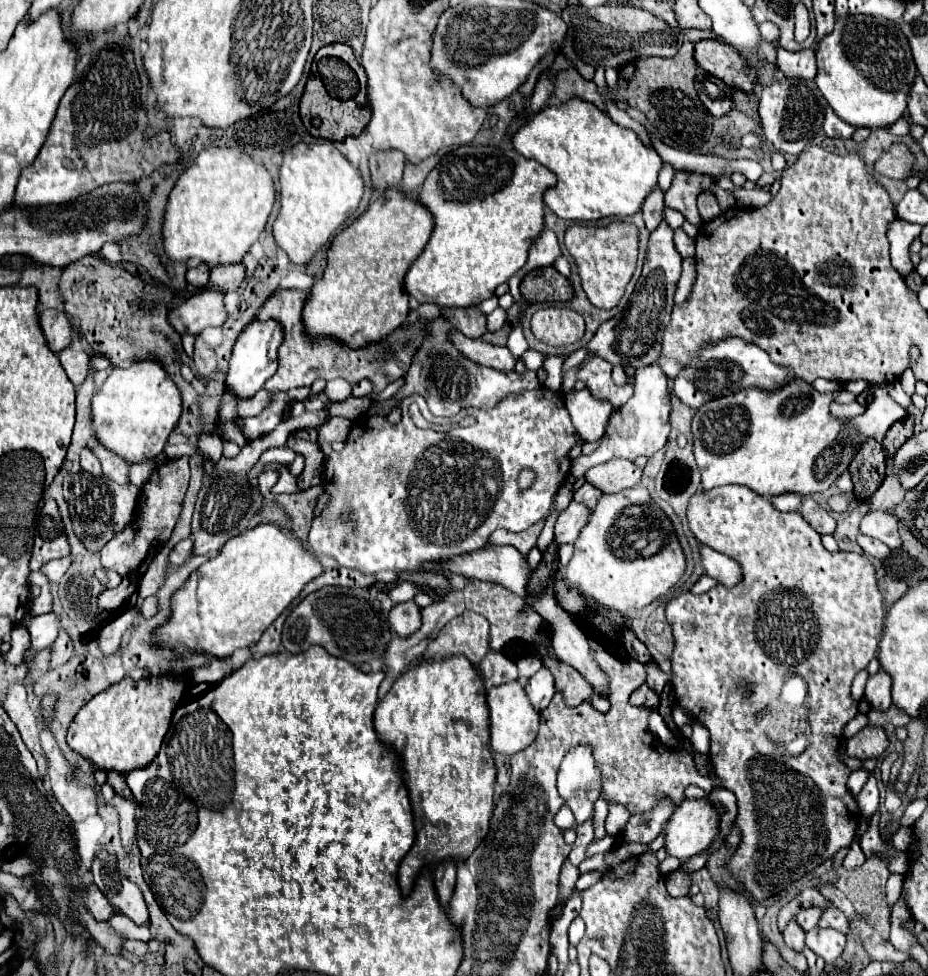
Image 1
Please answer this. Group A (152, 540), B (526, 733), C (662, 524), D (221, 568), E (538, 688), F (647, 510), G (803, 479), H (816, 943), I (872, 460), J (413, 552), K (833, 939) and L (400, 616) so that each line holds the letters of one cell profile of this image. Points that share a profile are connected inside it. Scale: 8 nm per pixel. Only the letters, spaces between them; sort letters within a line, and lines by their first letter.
A
B
C F
D
E
G
H K
I
J
L

